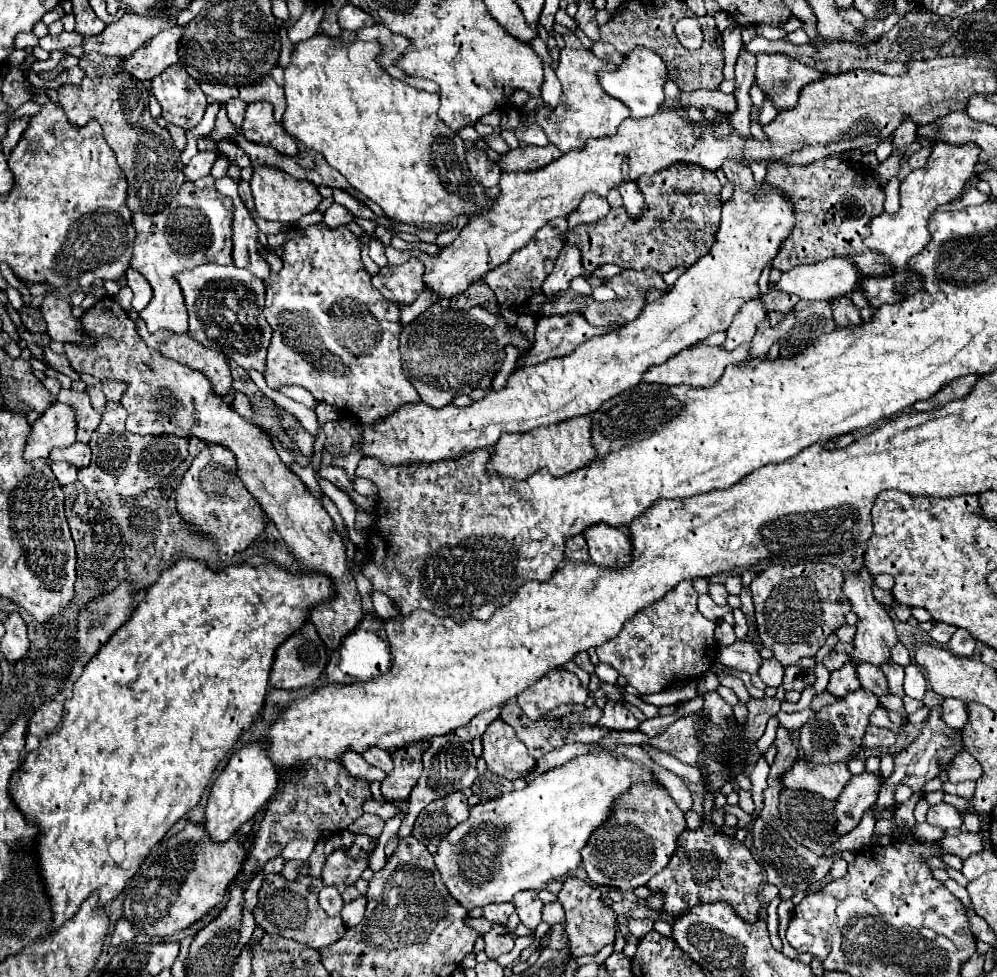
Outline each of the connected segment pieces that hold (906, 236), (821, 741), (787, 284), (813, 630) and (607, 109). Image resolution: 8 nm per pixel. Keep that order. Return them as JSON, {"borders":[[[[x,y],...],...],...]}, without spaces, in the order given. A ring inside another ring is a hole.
{"borders":[[[[936,141],[928,157],[928,163],[922,169],[912,171],[906,179],[902,179],[900,211],[882,213],[874,217],[872,233],[864,239],[864,245],[884,253],[896,267],[904,267],[910,257],[914,257],[916,253],[920,253],[920,249],[924,249],[924,245],[928,245],[928,217],[936,211],[936,207],[960,199],[964,183],[974,175],[978,153],[980,147],[974,143],[948,145],[944,141]]],[[[856,689],[848,693],[844,699],[838,699],[834,705],[822,707],[816,717],[812,717],[800,731],[800,751],[804,757],[812,759],[812,763],[836,763],[836,761],[848,761],[860,751],[862,735],[868,727],[870,713],[878,707],[878,699],[874,693],[866,689]]],[[[828,257],[814,265],[800,265],[782,275],[772,289],[788,291],[806,301],[832,301],[858,285],[858,269],[850,257]]],[[[808,561],[802,565],[770,565],[758,577],[752,581],[752,599],[756,607],[756,623],[760,639],[764,641],[764,647],[770,647],[774,651],[774,657],[784,665],[794,665],[794,661],[800,661],[800,657],[814,657],[818,649],[824,645],[826,637],[840,625],[844,625],[844,615],[850,611],[850,601],[846,599],[842,591],[842,571],[836,565],[820,563],[820,561]]],[[[570,35],[566,41],[566,47],[560,51],[558,69],[555,70],[561,86],[562,94],[560,97],[560,105],[550,111],[546,107],[536,109],[536,121],[542,125],[546,137],[550,139],[550,143],[554,143],[560,151],[568,153],[570,149],[584,149],[584,143],[588,139],[596,139],[596,137],[608,137],[614,135],[618,125],[630,117],[630,109],[610,97],[598,81],[598,73],[600,71],[614,71],[618,69],[614,63],[598,59],[592,49],[586,49],[578,37]]]]}

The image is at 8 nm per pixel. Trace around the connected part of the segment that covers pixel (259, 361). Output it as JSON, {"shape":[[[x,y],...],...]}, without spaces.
{"shape":[[[200,265],[176,273],[176,283],[184,293],[190,317],[190,335],[204,347],[218,349],[226,359],[240,367],[264,373],[266,349],[270,345],[272,329],[262,313],[264,309],[264,283],[236,265]]]}

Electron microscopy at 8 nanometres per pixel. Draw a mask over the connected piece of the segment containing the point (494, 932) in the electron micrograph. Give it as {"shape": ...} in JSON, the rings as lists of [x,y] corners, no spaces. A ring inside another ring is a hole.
{"shape":[[[492,925],[488,933],[484,933],[484,941],[486,941],[486,955],[490,959],[496,959],[502,953],[510,953],[514,947],[514,939],[506,933],[504,925]]]}

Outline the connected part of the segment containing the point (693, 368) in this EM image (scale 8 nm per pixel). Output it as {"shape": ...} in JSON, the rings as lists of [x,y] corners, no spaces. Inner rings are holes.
{"shape":[[[698,345],[692,349],[684,349],[678,355],[674,355],[672,359],[668,359],[666,363],[662,363],[660,367],[652,367],[650,371],[644,373],[644,381],[646,383],[660,383],[660,385],[690,385],[690,387],[708,387],[714,385],[716,377],[722,375],[722,371],[726,369],[726,365],[738,365],[744,363],[748,357],[748,349],[750,345],[740,345],[734,351],[726,351],[724,347],[706,347],[706,345]]]}

